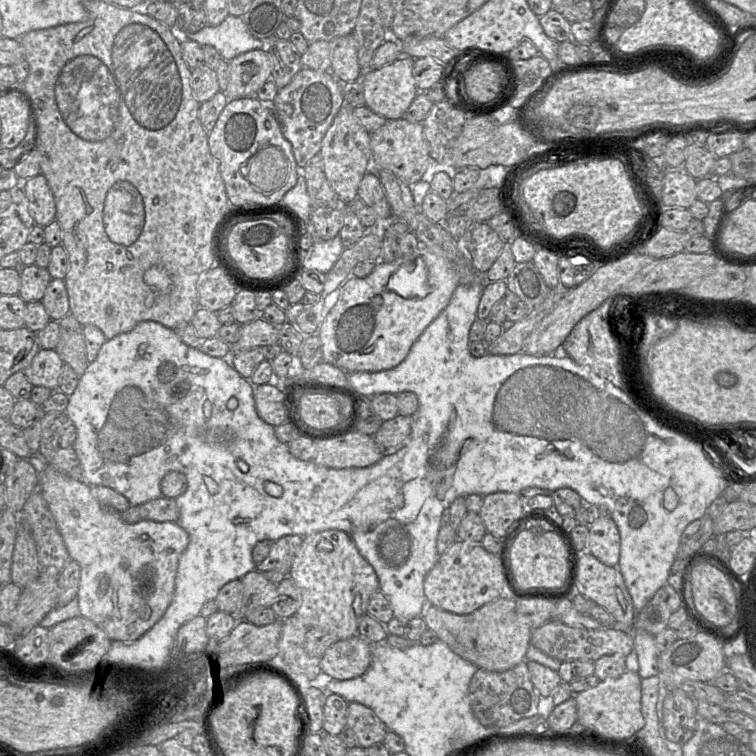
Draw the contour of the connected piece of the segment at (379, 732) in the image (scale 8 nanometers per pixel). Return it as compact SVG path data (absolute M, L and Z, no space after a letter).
M350 702L348 705L347 726L354 731L358 746L362 748L383 742L388 731L372 709L357 702Z

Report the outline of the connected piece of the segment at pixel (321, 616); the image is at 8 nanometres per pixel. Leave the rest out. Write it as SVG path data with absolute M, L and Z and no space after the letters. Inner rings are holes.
M329 529L303 536L289 575L302 595L296 615L308 627L323 628L337 639L347 639L357 634L361 618L367 614L371 596L379 590L379 580L372 565L361 555L351 536L339 529Z

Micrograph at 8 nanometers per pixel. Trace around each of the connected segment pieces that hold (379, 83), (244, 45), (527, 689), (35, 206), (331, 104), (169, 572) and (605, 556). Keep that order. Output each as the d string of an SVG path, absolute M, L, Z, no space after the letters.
M402 56L382 68L364 72L361 78L364 105L386 120L403 118L403 115L419 92L413 77L414 60L414 58Z
M228 15L217 26L206 25L201 30L180 35L183 39L190 39L202 47L213 46L225 61L255 49L265 49L267 42L252 36L243 19L238 16Z
M527 661L504 672L478 669L469 685L473 714L486 727L503 727L538 713L539 694L530 679Z
M38 174L22 181L21 188L29 201L30 214L35 225L46 227L56 221L54 195L44 175Z
M302 67L290 83L278 91L273 105L282 134L292 145L295 161L304 168L320 152L322 139L344 103L342 84L331 72Z
M49 464L39 476L39 489L70 558L81 568L77 593L80 614L101 627L112 641L140 638L164 615L172 600L179 559L189 544L188 533L177 522L141 520L126 523L119 512L99 503L89 484L67 476Z
M601 516L589 526L587 551L602 563L618 567L620 533L610 516Z

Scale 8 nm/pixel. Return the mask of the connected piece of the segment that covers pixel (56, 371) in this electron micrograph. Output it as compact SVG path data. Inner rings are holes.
M40 349L23 372L33 386L58 390L63 364L54 349Z

